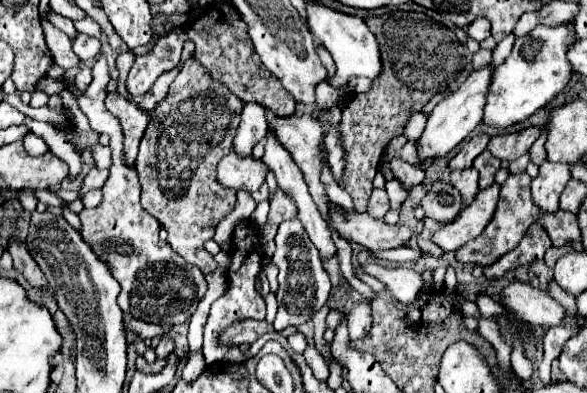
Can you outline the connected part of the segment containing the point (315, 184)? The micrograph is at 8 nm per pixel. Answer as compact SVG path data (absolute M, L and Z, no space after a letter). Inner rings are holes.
M295 114L295 116L289 116L289 118L271 118L269 120L269 130L289 150L295 164L301 168L301 172L305 176L305 182L309 184L309 192L311 192L313 200L317 200L317 206L325 204L327 202L327 192L325 192L325 186L321 182L321 170L325 166L323 164L323 152L321 152L323 128L321 128L319 120L309 116L309 114Z

